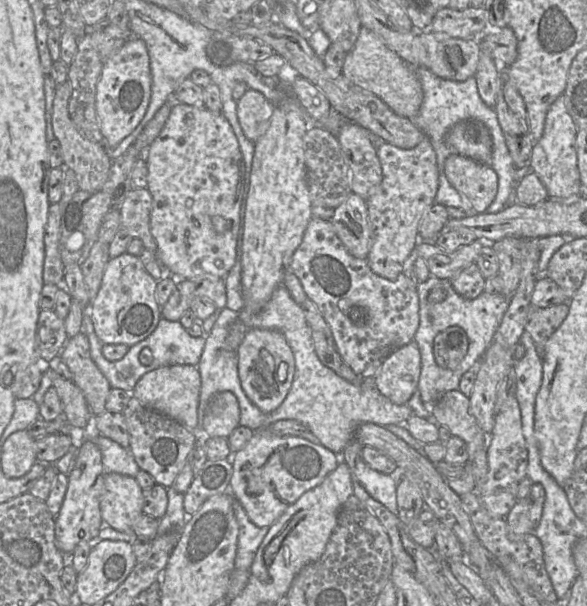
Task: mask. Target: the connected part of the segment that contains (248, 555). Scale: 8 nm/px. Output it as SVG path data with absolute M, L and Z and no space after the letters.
M237 500L233 501L233 510L238 524L235 568L249 570L268 528L260 528L252 523Z

